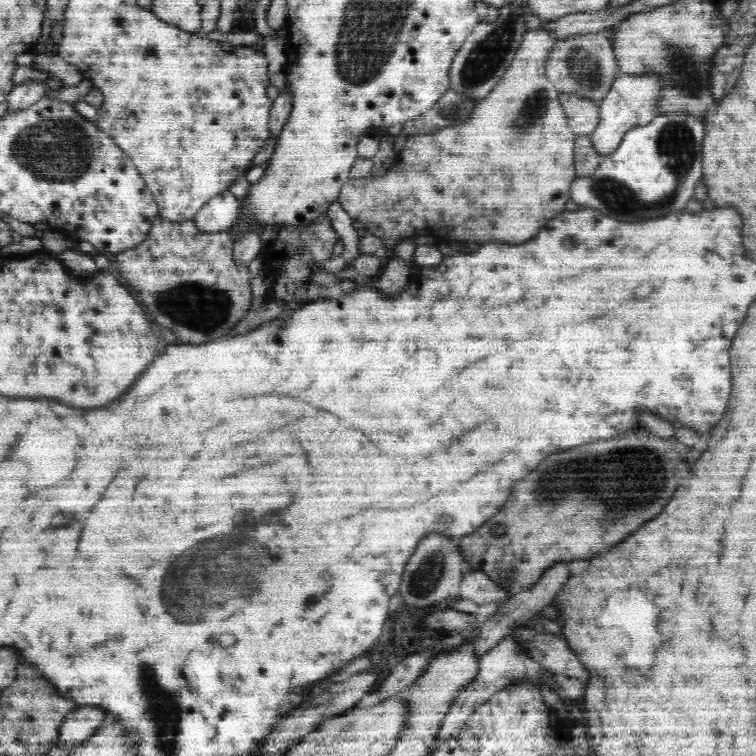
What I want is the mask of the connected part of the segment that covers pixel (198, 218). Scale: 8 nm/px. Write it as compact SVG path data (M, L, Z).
M226 189L209 199L195 214L193 221L198 230L208 233L222 231L232 226L237 210L240 210L240 201L233 192Z

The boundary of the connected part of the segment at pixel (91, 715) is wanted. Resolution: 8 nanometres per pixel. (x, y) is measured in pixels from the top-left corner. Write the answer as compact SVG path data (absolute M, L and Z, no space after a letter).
M82 706L68 713L59 730L58 746L71 749L82 741L88 740L107 722L104 716L105 712L97 706Z

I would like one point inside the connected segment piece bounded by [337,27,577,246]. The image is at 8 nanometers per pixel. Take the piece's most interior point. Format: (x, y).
(517, 142)

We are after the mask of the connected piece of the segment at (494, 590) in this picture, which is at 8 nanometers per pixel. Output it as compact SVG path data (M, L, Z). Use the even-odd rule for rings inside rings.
M465 568L460 583L460 595L476 604L490 602L506 602L510 595L504 593L494 581L482 570L467 570Z

